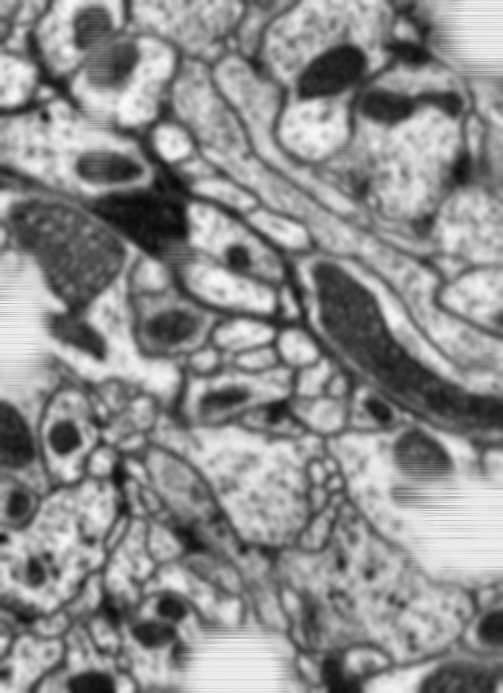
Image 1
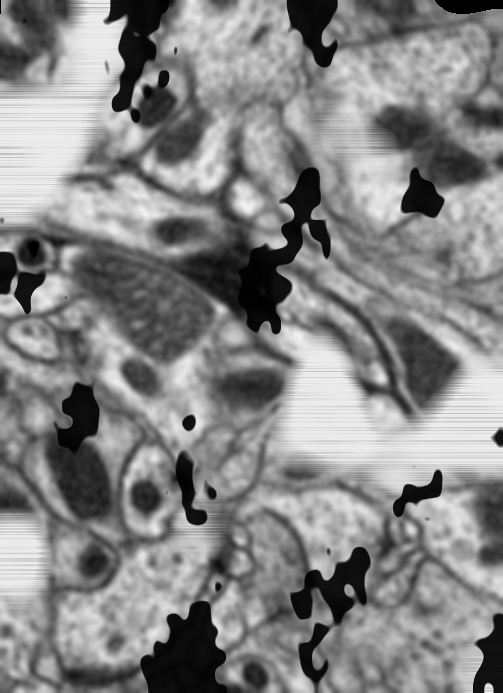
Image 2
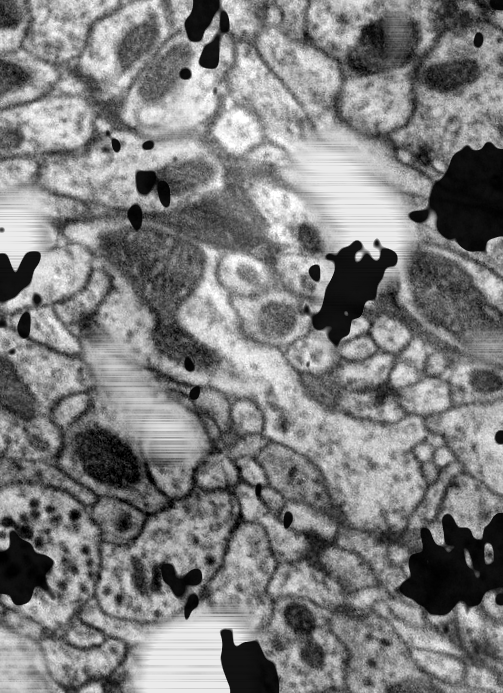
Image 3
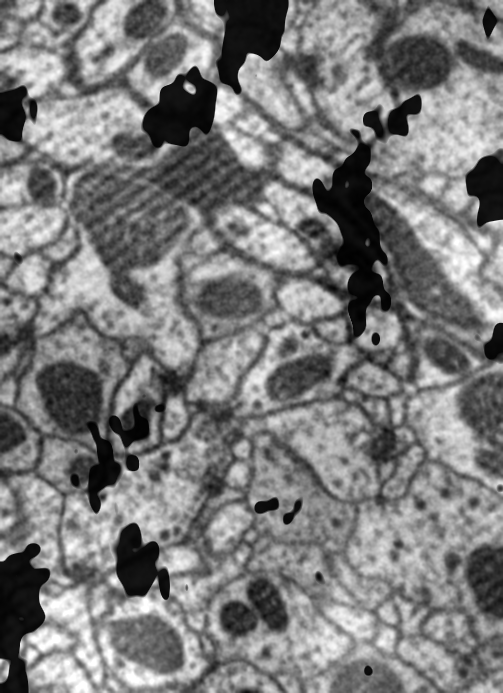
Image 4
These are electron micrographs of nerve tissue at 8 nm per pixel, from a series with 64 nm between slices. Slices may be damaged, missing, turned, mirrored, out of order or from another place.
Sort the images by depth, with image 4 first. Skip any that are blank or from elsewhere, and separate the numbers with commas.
4, 2, 1, 3

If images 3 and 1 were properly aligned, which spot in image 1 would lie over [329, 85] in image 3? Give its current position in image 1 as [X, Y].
[279, 104]

